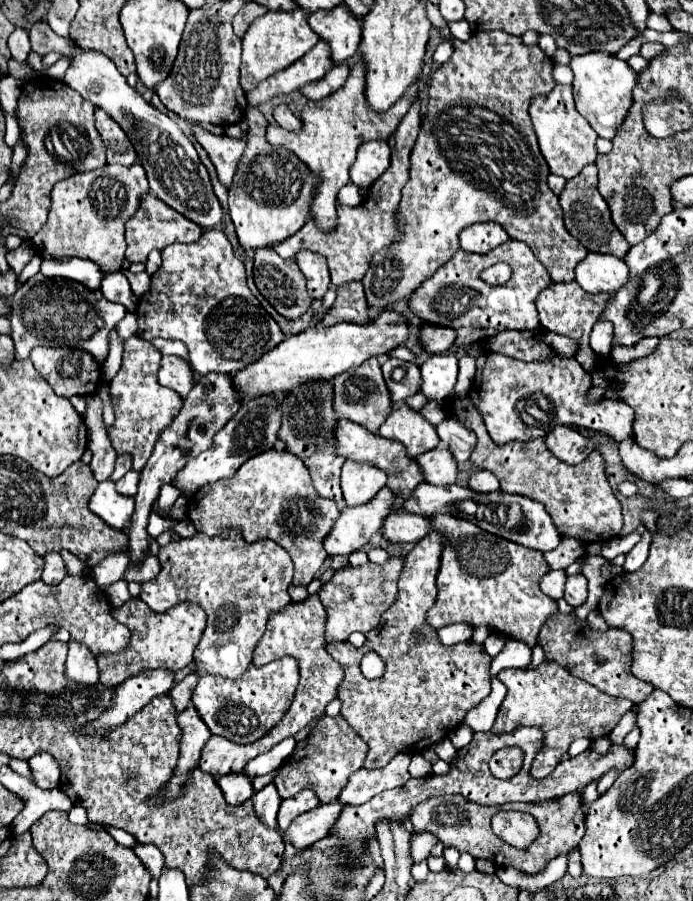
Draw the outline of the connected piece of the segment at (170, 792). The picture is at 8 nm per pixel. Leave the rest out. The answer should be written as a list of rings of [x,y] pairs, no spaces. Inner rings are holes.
[[[192,703],[178,715],[178,725],[182,729],[178,767],[174,771],[174,779],[164,787],[164,791],[160,793],[160,797],[154,799],[154,803],[164,803],[182,795],[182,783],[188,779],[188,773],[198,765],[200,753],[206,741],[212,737]]]

